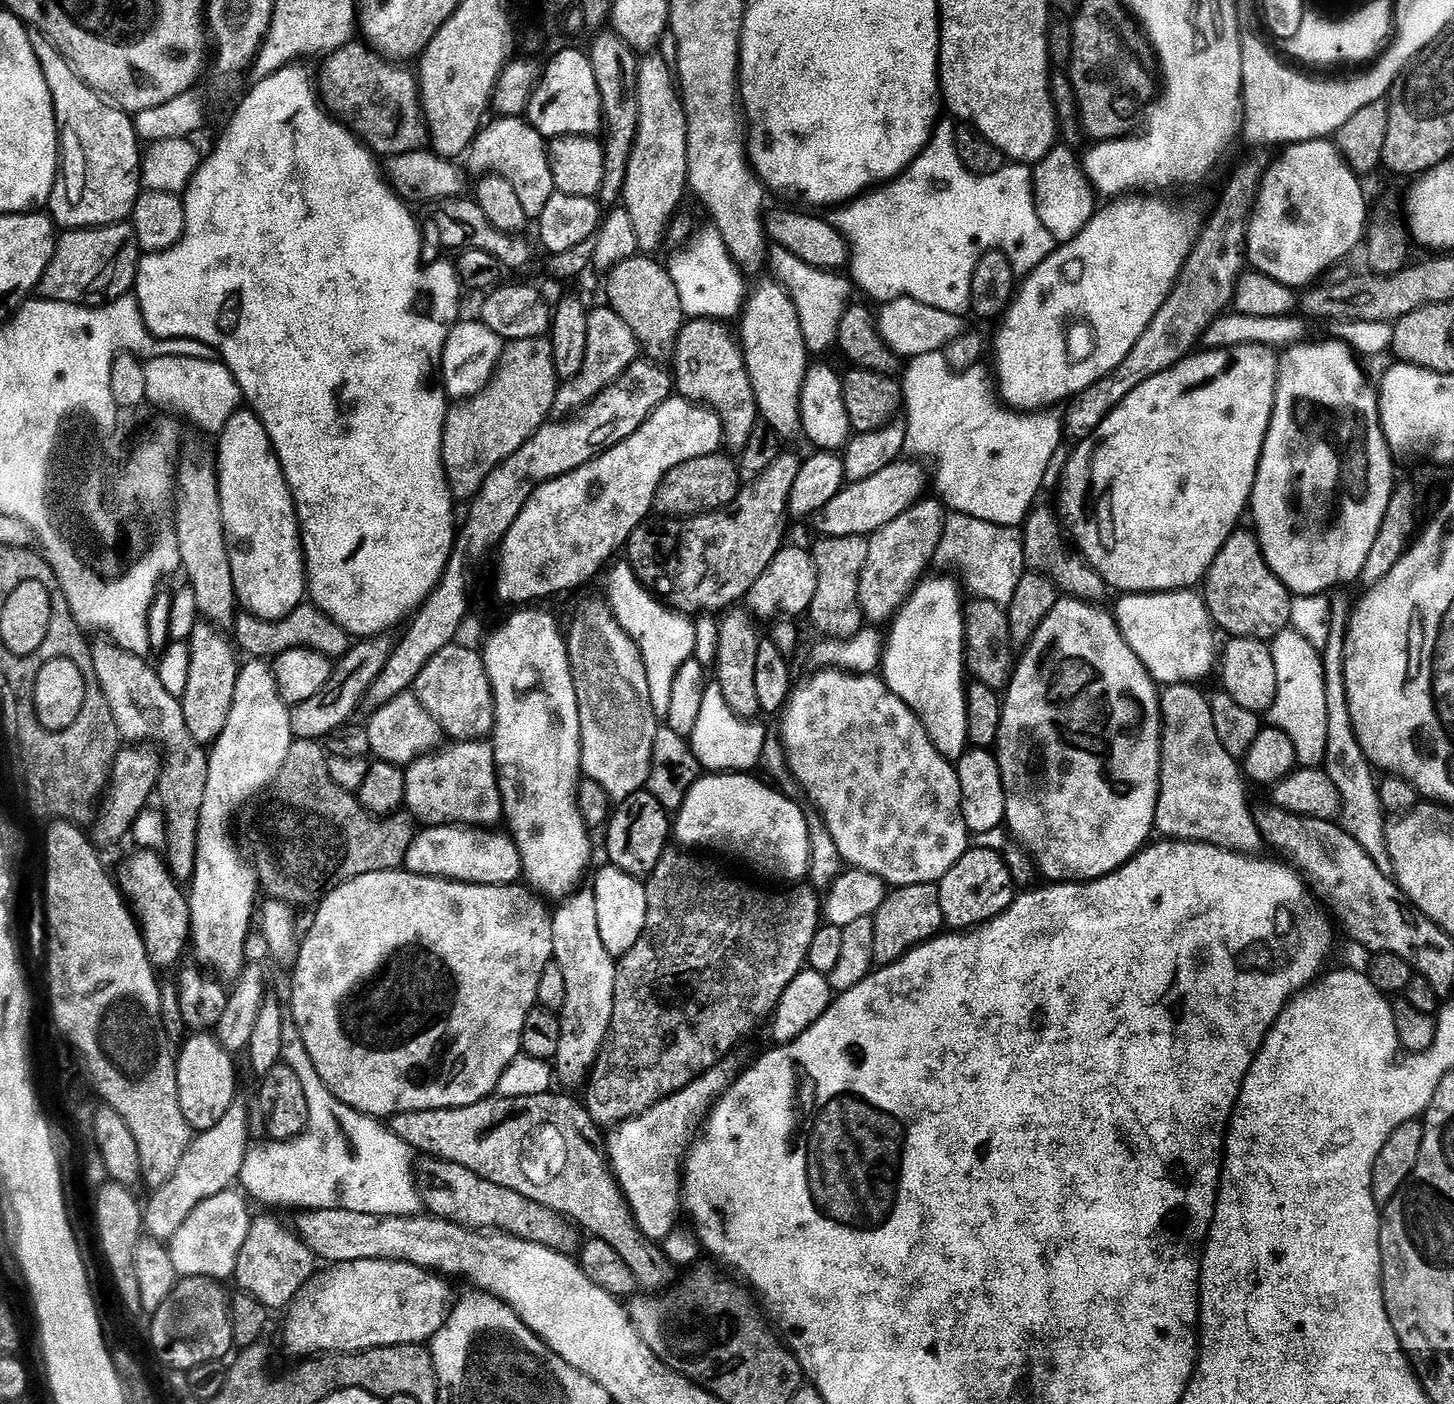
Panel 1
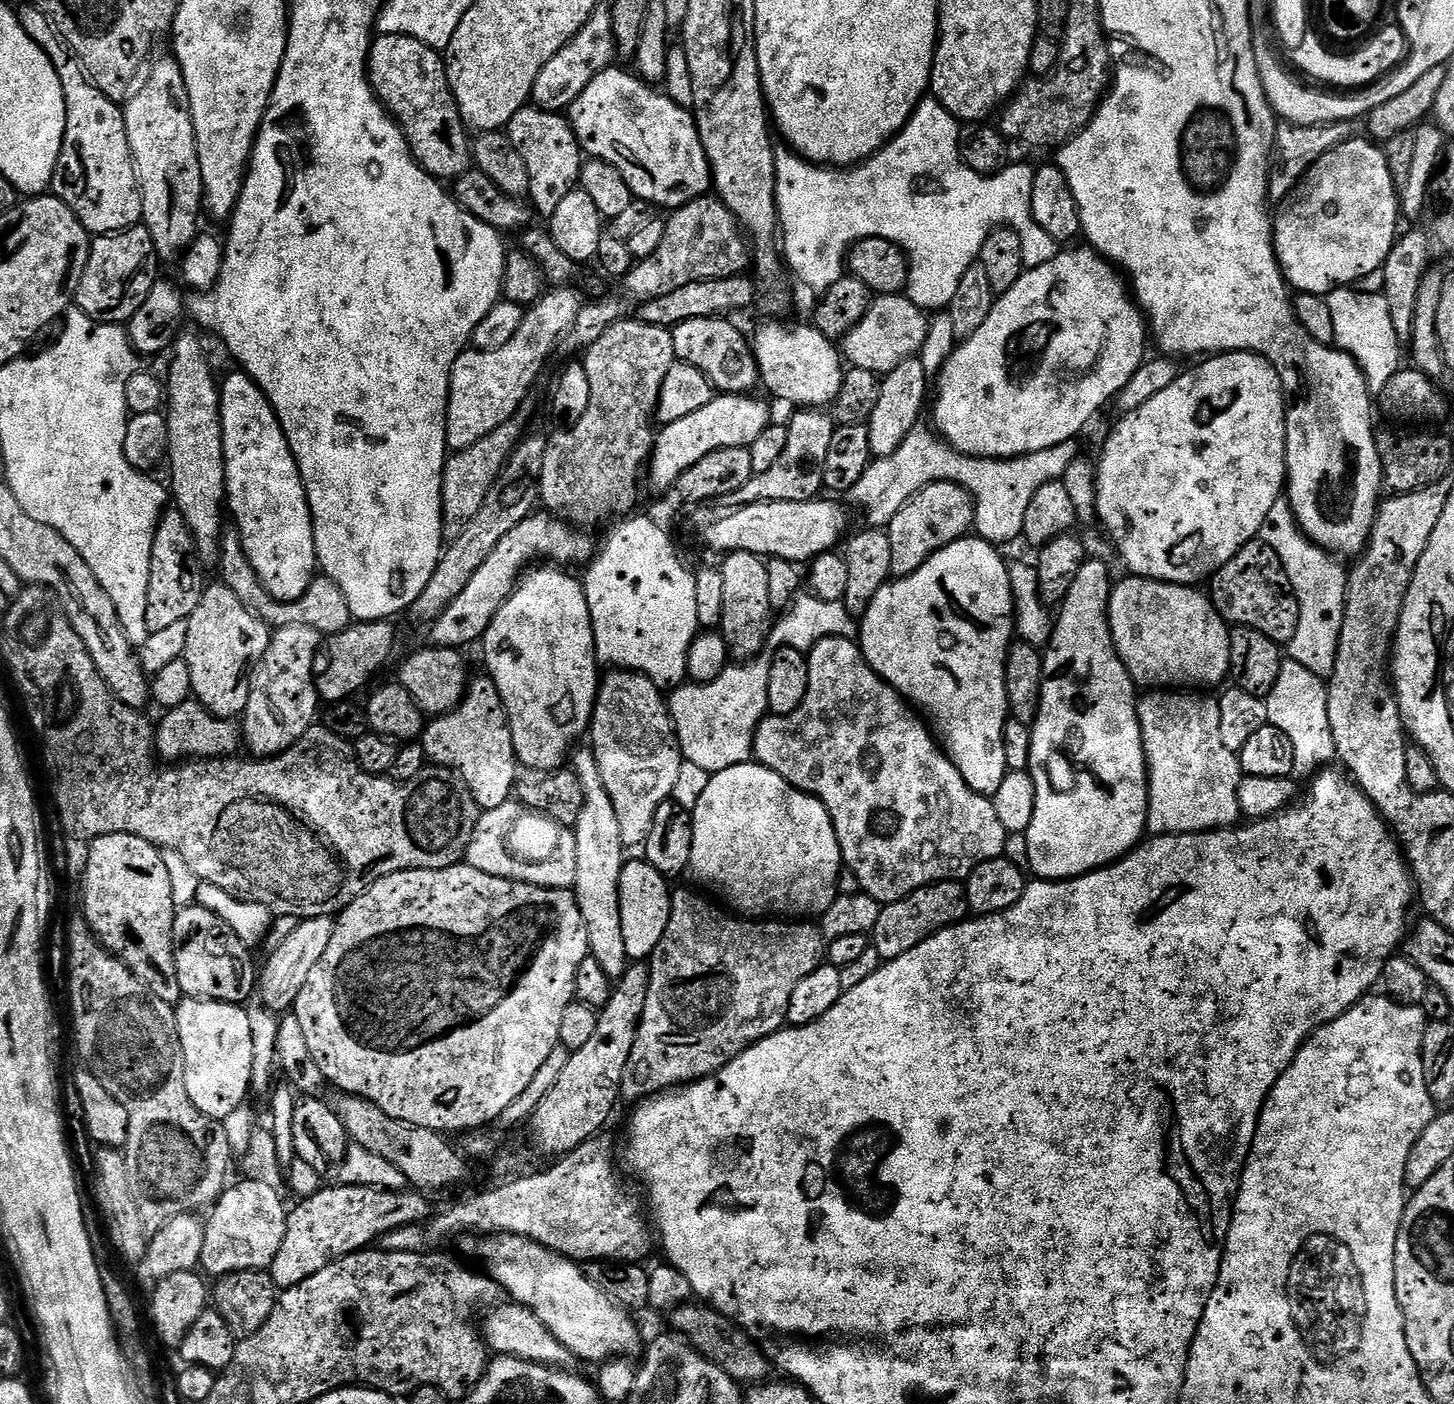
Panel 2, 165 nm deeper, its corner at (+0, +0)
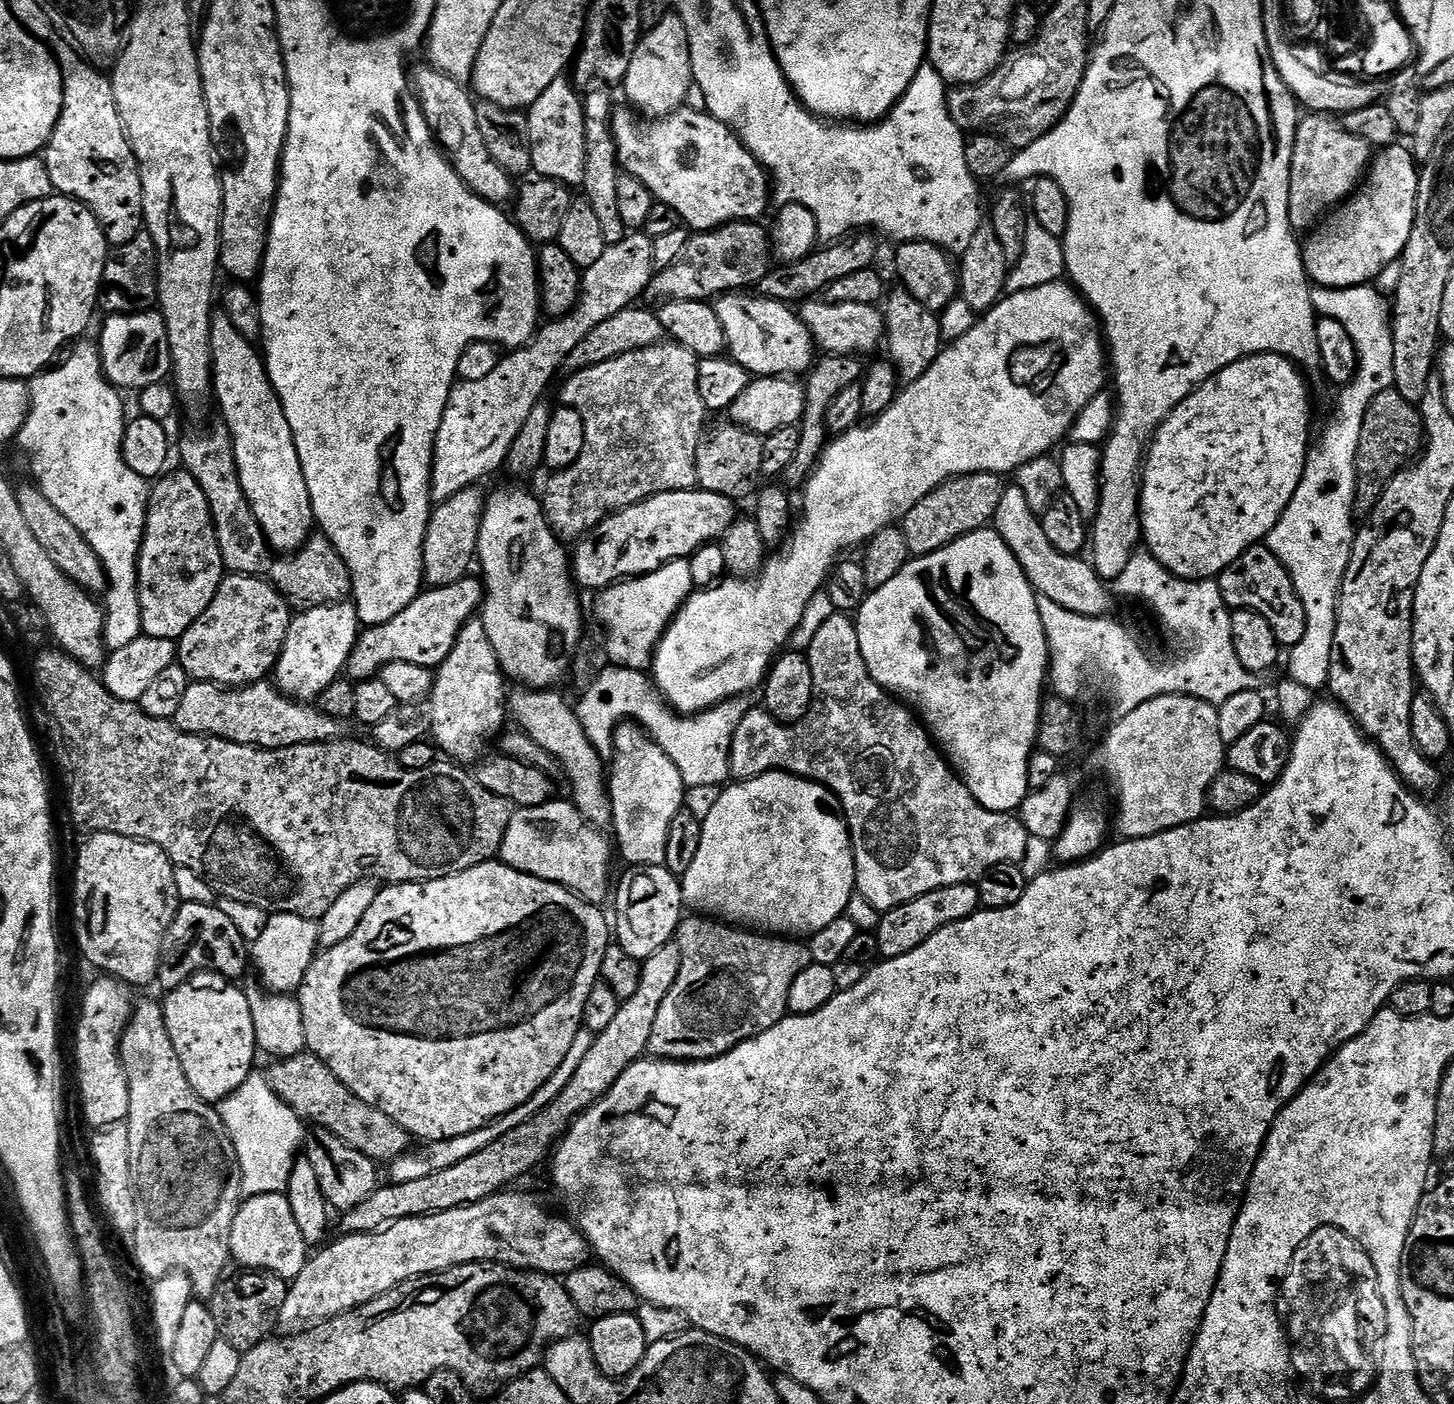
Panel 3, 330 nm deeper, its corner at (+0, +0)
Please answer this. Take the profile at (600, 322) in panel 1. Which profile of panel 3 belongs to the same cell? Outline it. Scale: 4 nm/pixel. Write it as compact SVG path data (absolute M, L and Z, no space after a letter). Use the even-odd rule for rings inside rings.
M661 342L649 348L639 348L630 354L622 354L618 358L610 358L606 362L598 362L594 366L582 369L580 372L573 372L567 377L569 380L565 382L564 389L560 392L559 403L565 408L573 408L574 410L578 410L578 414L582 414L584 425L586 426L586 442L582 446L582 454L578 458L578 462L574 462L574 466L570 466L569 468L559 469L553 475L556 477L548 484L548 493L543 493L542 496L544 513L548 519L548 524L552 527L552 531L560 537L561 541L579 541L581 538L587 536L592 529L599 526L608 516L613 516L614 513L622 511L623 508L634 506L651 496L657 496L663 492L690 492L697 487L696 455L698 454L698 446L706 435L704 419L709 419L710 416L699 390L699 365L700 360L690 349L684 348L675 342Z

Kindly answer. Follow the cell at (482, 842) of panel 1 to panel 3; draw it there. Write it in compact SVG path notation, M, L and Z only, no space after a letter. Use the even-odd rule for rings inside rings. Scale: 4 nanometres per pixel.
M554 798L548 804L543 804L542 806L534 806L533 808L516 808L512 814L512 821L510 826L506 830L506 834L502 838L502 846L500 847L499 859L503 863L510 865L514 870L519 872L525 872L530 874L534 878L542 878L546 882L554 882L555 884L560 884L564 888L568 888L571 892L575 892L576 895L581 896L583 900L587 900L589 904L595 904L597 906L603 905L603 900L610 896L610 889L614 884L614 876L612 880L612 856L614 860L614 844L611 839L608 840L604 837L605 833L601 829L597 828L594 824L589 824L587 818L576 809L576 805L572 803L571 799L564 798Z

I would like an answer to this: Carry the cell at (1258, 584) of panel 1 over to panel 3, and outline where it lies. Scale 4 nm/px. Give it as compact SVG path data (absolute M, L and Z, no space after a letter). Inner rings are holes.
M1263 543L1245 550L1225 572L1220 573L1218 583L1229 609L1245 608L1262 614L1282 646L1302 642L1302 634L1306 634L1306 610L1294 590L1292 575Z

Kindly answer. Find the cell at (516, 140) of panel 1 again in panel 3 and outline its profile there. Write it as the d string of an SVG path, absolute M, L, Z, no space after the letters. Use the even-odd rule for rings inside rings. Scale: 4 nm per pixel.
M568 78L550 82L550 86L546 86L542 93L542 98L538 98L538 102L527 109L526 115L532 172L536 176L560 180L569 186L583 185L586 174L586 122L584 102L577 85Z

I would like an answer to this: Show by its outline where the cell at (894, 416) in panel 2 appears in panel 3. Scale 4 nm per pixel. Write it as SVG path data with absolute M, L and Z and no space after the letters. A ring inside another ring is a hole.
M896 286L896 289L887 293L882 304L884 313L884 324L886 327L886 349L891 363L896 365L900 373L901 381L911 382L922 378L930 366L940 357L946 341L940 329L940 318L937 313L932 312L914 298L903 286Z

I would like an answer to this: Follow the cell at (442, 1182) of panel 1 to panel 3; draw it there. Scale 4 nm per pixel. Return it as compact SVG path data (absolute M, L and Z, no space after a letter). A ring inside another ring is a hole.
M305 1050L297 1056L285 1056L277 1059L272 1069L266 1072L272 1089L297 1114L301 1120L317 1128L330 1130L342 1142L346 1142L354 1150L366 1154L366 1158L377 1162L391 1162L397 1160L404 1152L409 1151L410 1137L408 1132L394 1118L382 1114L374 1106L362 1102L342 1083L335 1074L311 1052Z

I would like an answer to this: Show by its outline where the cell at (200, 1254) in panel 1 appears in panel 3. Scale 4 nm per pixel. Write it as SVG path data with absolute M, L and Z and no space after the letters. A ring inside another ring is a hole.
M284 1192L250 1196L241 1203L230 1230L230 1250L231 1259L244 1264L240 1266L245 1269L273 1272L285 1282L302 1274L310 1255L310 1245L302 1238L298 1218L294 1218L294 1210L290 1210L290 1202Z

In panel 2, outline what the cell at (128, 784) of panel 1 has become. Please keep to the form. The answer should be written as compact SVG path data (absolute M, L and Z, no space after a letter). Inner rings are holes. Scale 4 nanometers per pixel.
M189 702L178 706L177 708L169 708L163 713L164 716L154 728L156 738L156 754L161 761L164 762L187 762L194 759L210 760L213 758L232 758L237 755L236 752L242 748L242 728L236 720L223 720L218 718L212 712L208 712L201 704Z

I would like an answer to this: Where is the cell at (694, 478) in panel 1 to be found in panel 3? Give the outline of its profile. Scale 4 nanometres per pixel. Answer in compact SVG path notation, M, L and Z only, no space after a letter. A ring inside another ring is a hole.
M725 424L725 428L717 432L709 431L698 446L696 483L705 492L722 494L731 500L743 502L747 496L755 497L762 484L764 437L738 424Z

